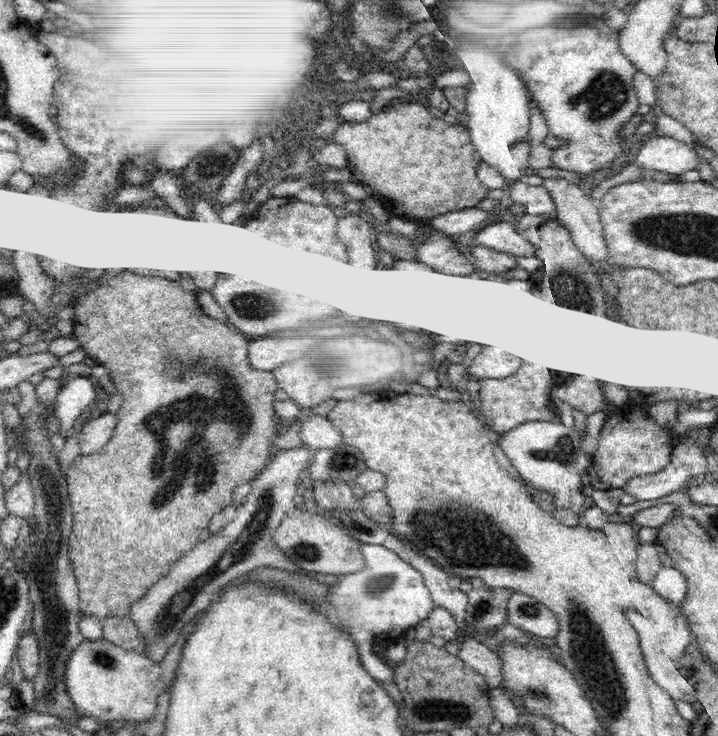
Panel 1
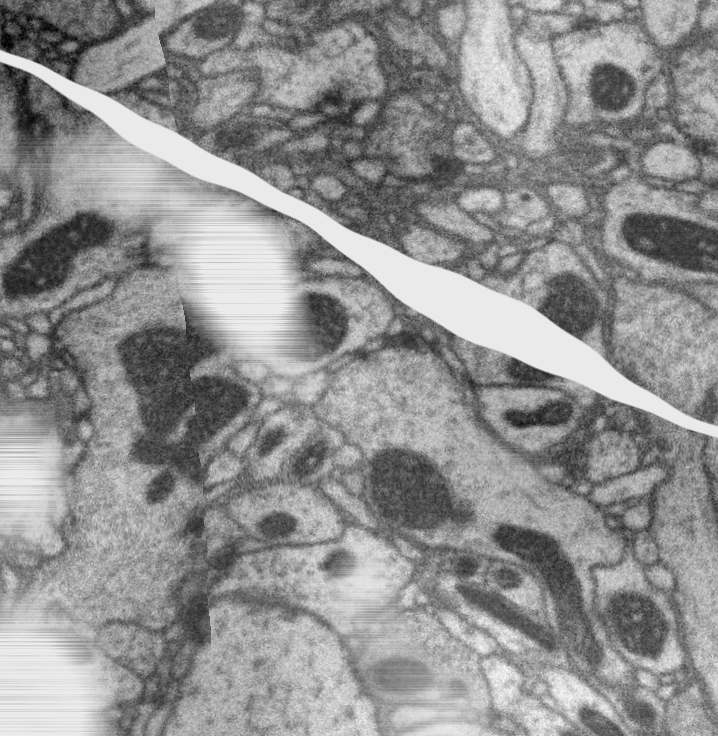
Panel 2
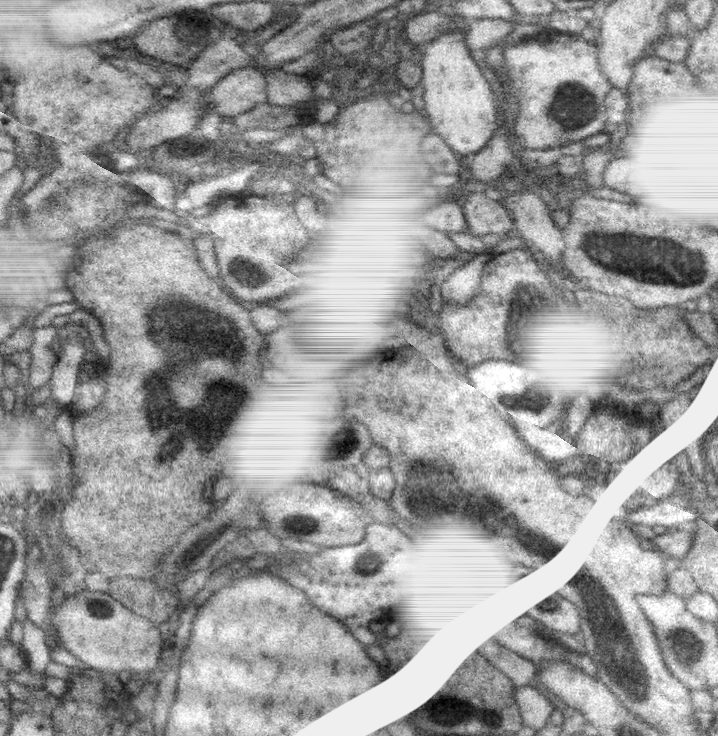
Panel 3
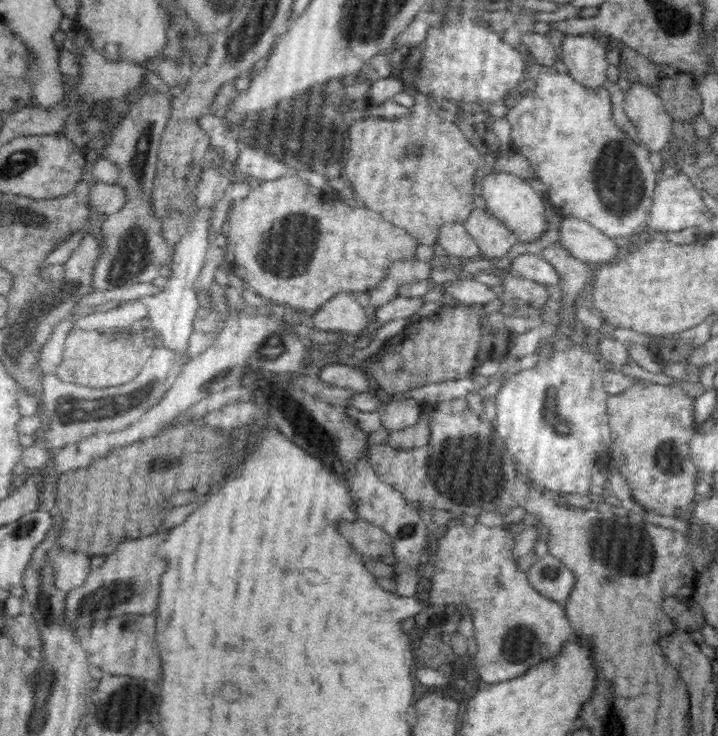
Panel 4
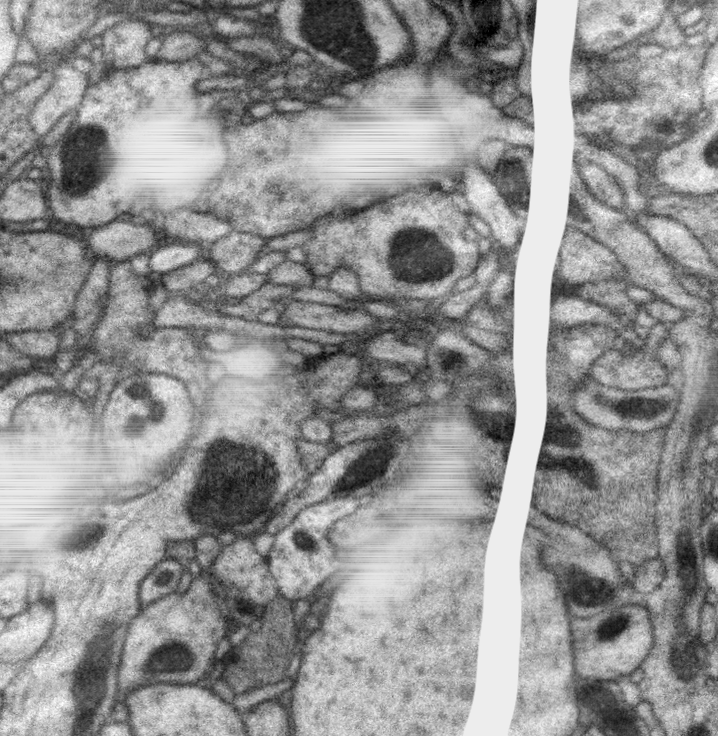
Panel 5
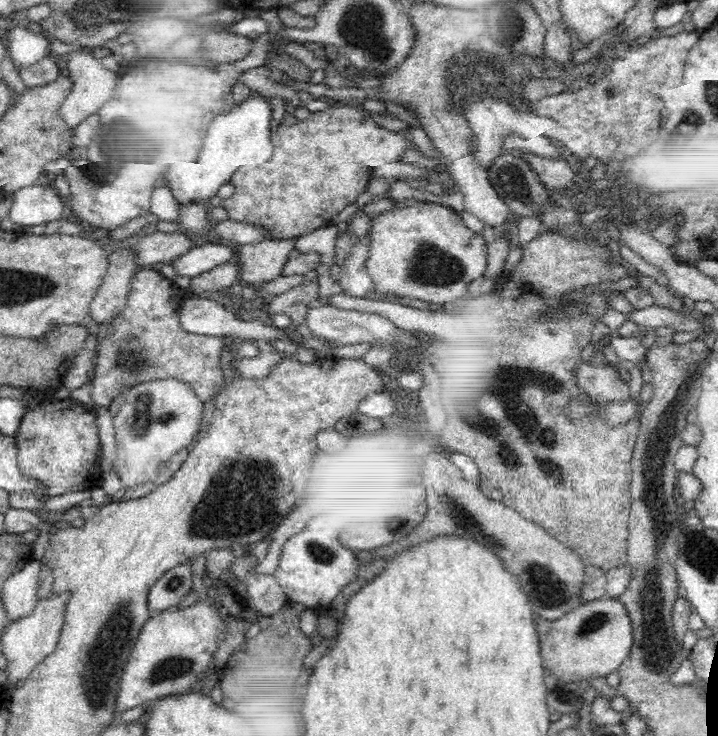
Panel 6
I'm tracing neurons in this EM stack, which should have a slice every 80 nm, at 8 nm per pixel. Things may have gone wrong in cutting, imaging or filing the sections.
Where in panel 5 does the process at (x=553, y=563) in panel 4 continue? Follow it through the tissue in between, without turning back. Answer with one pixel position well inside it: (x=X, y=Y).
(x=161, y=581)

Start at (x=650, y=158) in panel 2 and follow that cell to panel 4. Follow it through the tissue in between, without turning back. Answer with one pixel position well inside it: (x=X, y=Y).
(x=677, y=204)

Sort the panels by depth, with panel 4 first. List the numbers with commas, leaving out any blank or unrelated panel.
4, 5, 6, 1, 3, 2

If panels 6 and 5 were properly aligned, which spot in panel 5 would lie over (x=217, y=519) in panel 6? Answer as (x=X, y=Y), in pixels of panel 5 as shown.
(x=212, y=515)

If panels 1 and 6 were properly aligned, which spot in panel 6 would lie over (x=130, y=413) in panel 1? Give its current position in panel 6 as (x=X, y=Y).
(x=576, y=377)

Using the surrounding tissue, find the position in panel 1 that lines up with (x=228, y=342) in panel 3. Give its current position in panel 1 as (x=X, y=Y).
(x=227, y=376)

